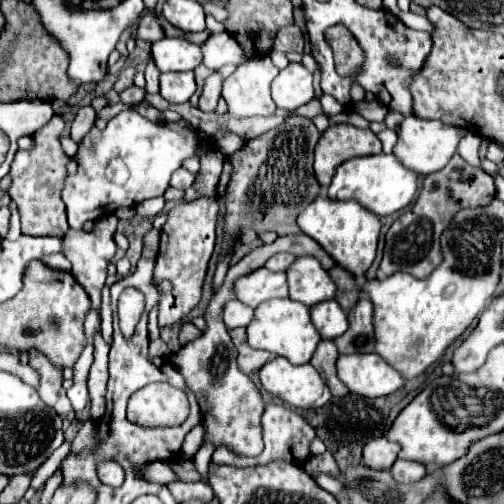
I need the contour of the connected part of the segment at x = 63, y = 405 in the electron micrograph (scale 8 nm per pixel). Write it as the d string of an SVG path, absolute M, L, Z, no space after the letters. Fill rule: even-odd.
M34 348L28 354L30 354L30 366L40 372L38 394L42 396L42 400L56 412L62 412L62 414L72 412L72 404L66 398L66 390L62 386L62 368L52 364L42 352Z

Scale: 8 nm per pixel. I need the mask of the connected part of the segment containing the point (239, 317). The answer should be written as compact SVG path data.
M230 300L224 304L222 318L224 318L226 328L238 328L238 326L246 328L246 324L250 324L250 320L254 318L254 310L246 308L246 304L238 300Z

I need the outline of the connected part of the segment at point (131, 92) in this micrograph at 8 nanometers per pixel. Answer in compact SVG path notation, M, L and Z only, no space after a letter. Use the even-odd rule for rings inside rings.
M130 86L128 90L120 92L120 100L122 100L124 104L138 104L138 102L142 102L142 100L144 100L144 94L146 94L146 90L144 90L144 88Z

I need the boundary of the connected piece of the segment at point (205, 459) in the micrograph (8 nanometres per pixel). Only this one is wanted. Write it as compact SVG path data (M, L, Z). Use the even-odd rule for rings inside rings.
M206 444L206 446L202 446L202 448L196 452L196 456L194 456L196 468L198 468L204 484L208 484L208 464L210 464L212 452L214 452L214 446L208 446L208 444Z

